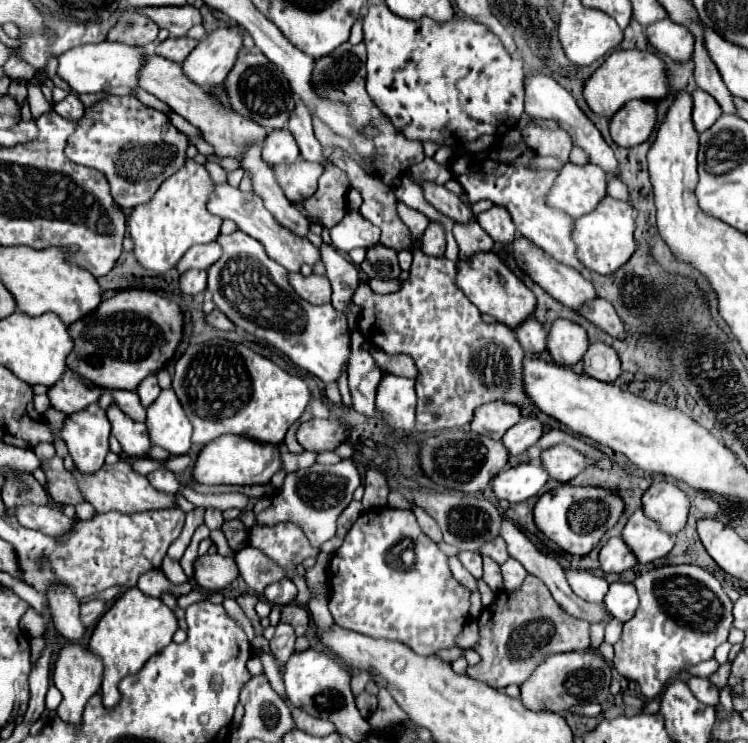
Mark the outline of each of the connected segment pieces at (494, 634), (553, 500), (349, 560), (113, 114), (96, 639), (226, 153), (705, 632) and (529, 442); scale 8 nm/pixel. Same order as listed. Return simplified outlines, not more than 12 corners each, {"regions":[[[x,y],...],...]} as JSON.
{"regions":[[[546,585],[482,609],[468,675],[522,685],[548,655],[586,651],[588,623]],[[562,485],[534,507],[536,527],[588,555],[624,513],[616,489]],[[410,509],[364,511],[332,557],[336,625],[454,647],[470,591]],[[138,99],[88,107],[66,157],[122,209],[186,163],[186,137]],[[128,589],[88,649],[104,663],[102,703],[176,633],[160,599]],[[158,55],[140,87],[200,129],[216,157],[242,161],[262,125],[224,107]],[[696,565],[636,577],[614,669],[658,697],[728,639],[732,601]],[[524,415],[502,443],[510,455],[522,455],[542,435],[542,423]]]}

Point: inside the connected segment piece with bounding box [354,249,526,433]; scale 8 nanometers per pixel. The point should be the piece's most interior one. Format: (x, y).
(429, 318)

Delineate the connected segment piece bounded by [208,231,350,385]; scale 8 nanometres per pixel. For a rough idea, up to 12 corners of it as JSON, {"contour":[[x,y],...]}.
{"contour":[[246,233],[220,235],[216,307],[294,365],[338,383],[346,317],[304,303]]}

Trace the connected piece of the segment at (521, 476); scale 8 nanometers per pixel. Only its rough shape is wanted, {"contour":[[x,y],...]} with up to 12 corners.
{"contour":[[520,463],[494,477],[498,499],[520,503],[548,481],[540,463]]}

